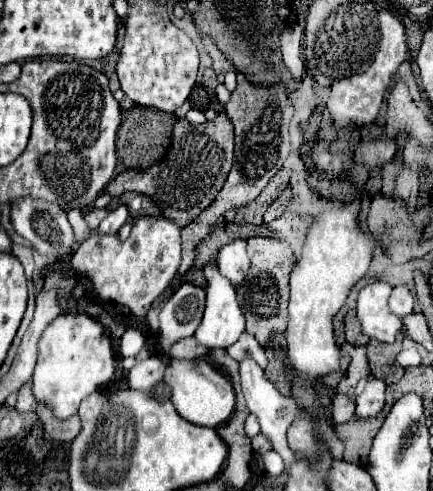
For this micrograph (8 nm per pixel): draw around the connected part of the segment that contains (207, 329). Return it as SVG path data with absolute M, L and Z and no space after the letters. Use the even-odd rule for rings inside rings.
M215 260L205 266L205 276L209 282L207 284L207 306L205 306L203 320L201 320L199 328L195 330L195 338L199 344L203 344L207 348L227 348L233 342L237 342L237 338L245 332L245 316L243 316L241 306L237 304L235 288L219 274Z

